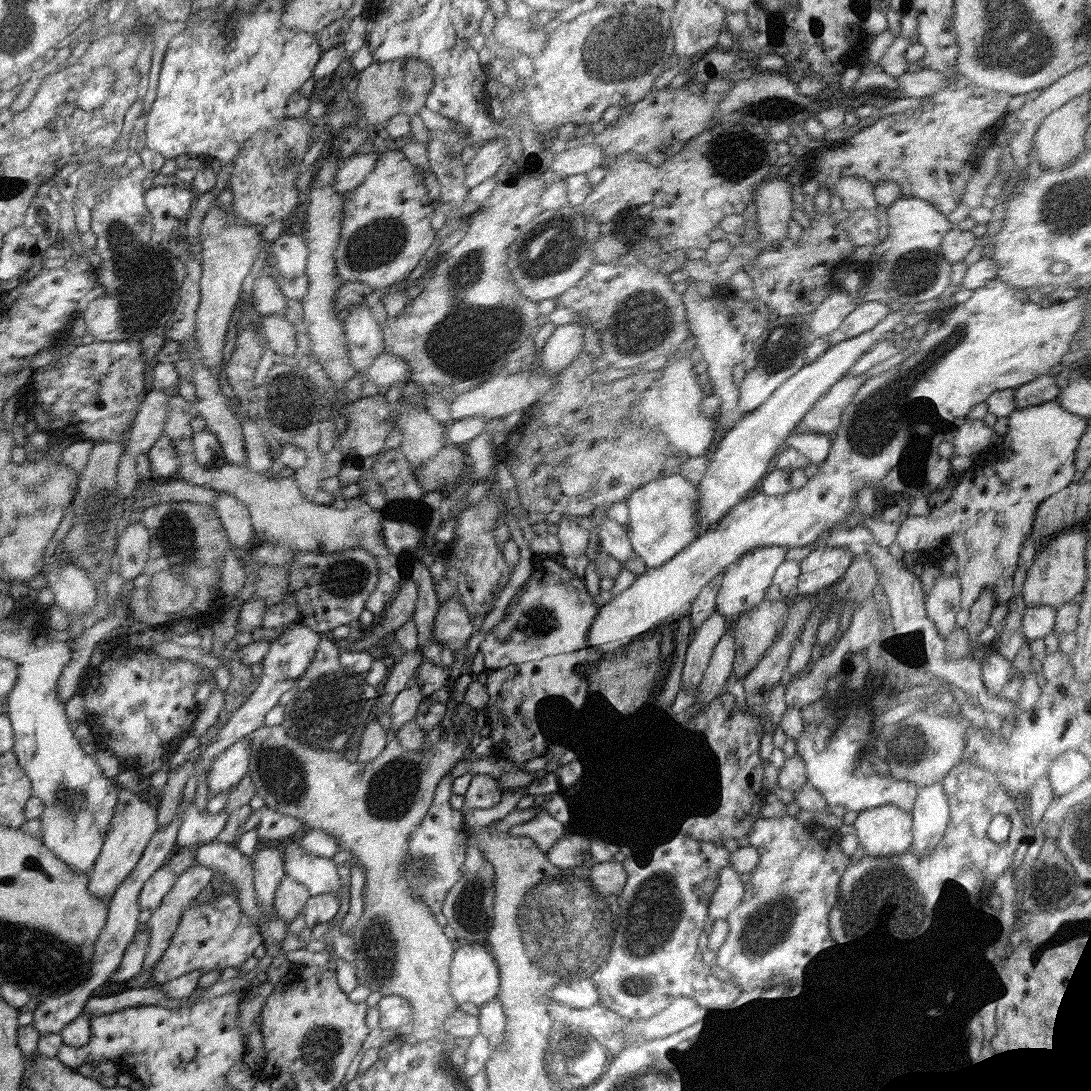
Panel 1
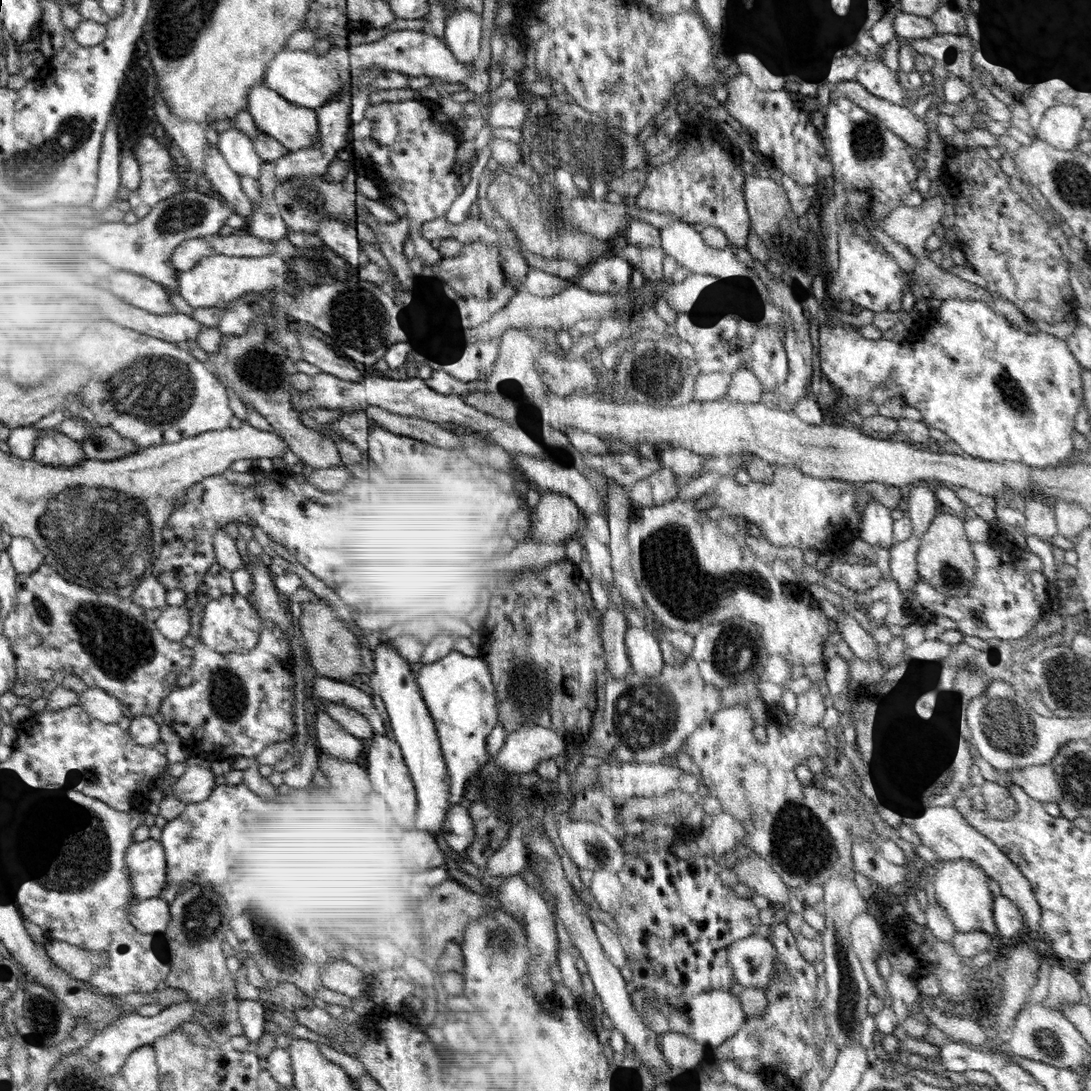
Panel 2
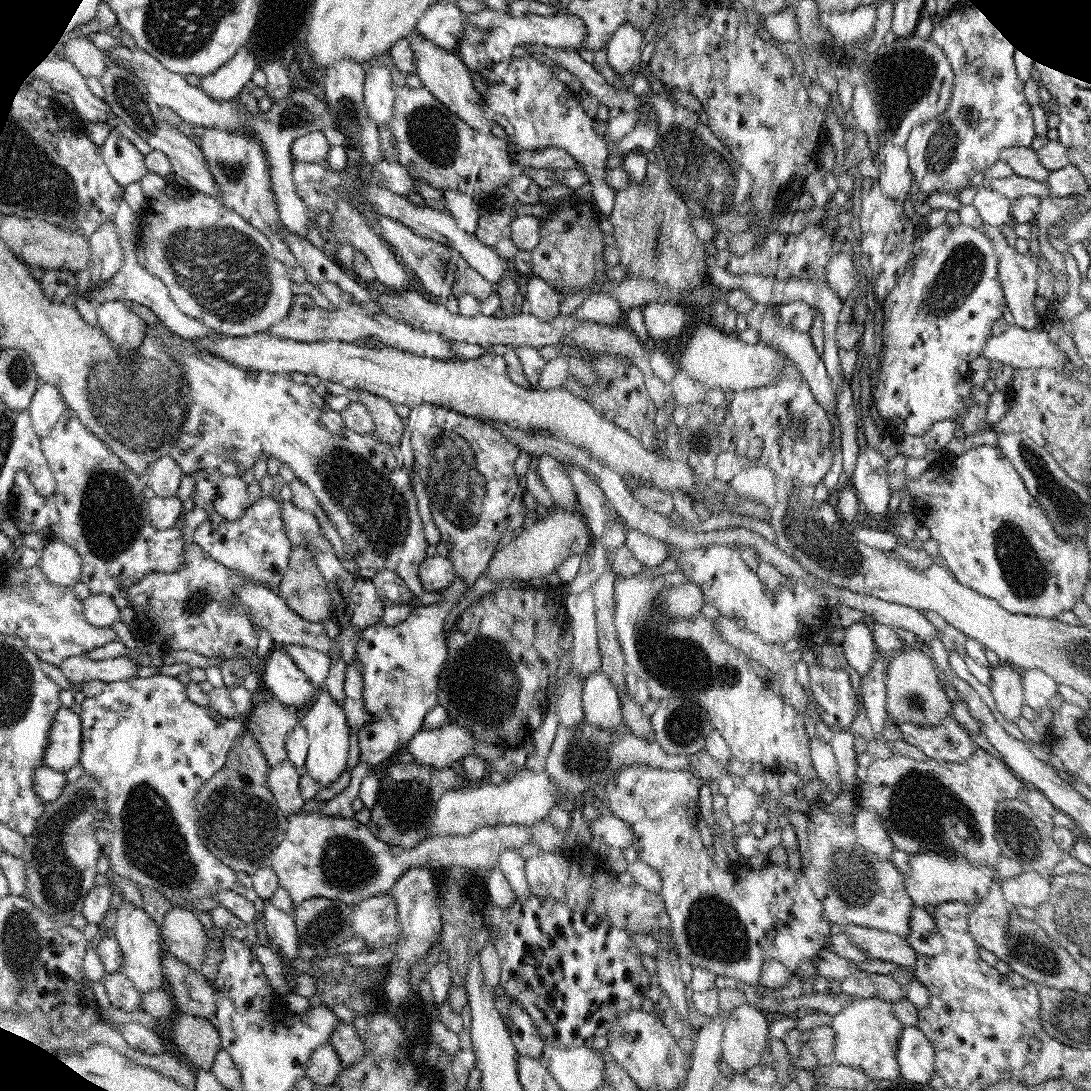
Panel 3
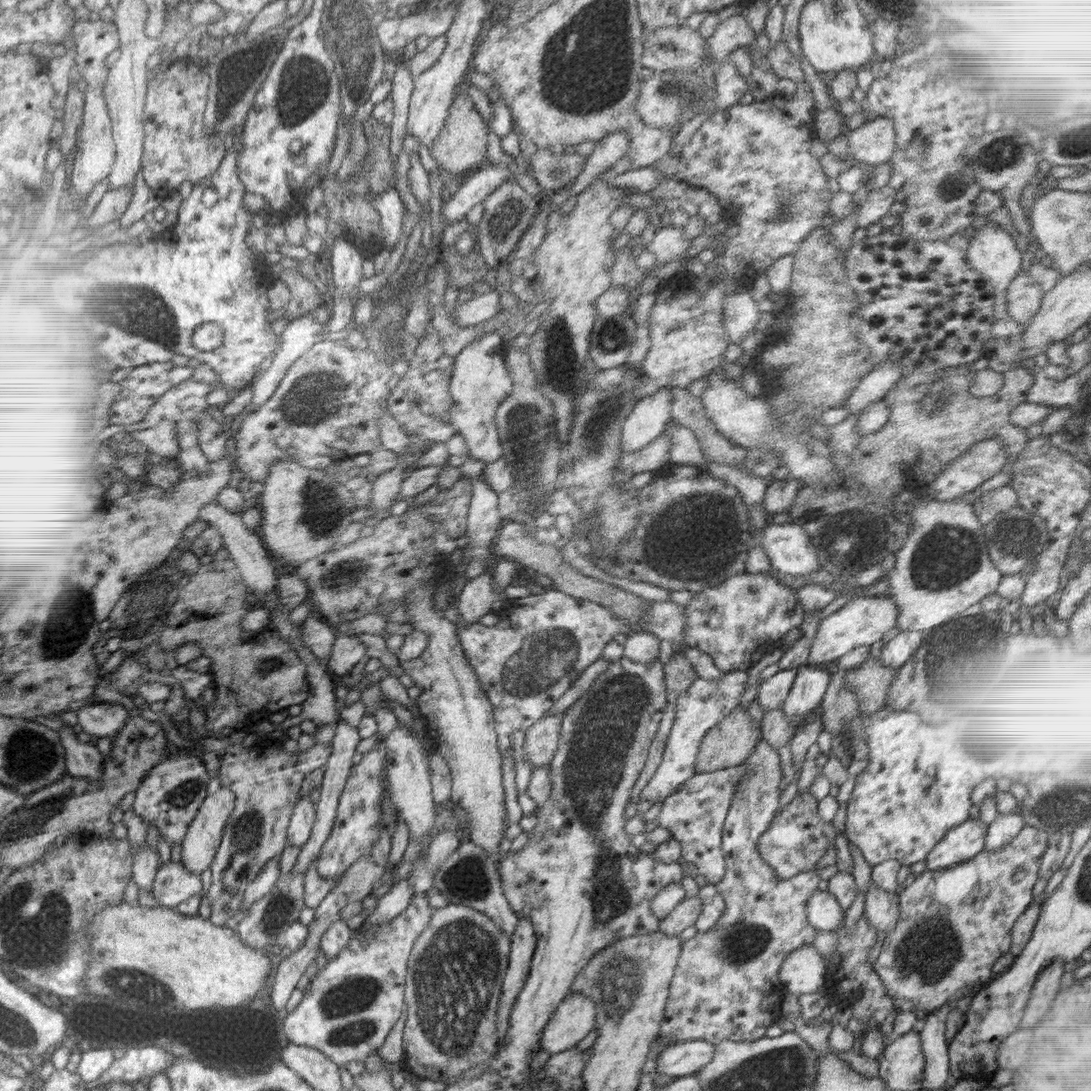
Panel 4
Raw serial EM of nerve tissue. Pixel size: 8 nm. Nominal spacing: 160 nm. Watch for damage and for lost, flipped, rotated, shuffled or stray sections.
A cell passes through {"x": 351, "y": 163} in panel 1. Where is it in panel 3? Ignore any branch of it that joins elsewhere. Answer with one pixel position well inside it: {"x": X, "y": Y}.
{"x": 857, "y": 646}

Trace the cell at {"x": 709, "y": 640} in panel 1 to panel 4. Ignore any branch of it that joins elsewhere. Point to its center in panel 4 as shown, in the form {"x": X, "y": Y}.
{"x": 774, "y": 692}

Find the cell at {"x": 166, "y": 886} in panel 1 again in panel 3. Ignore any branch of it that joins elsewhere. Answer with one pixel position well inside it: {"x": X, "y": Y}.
{"x": 378, "y": 89}

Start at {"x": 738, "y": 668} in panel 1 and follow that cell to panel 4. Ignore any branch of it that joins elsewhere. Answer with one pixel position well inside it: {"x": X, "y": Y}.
{"x": 873, "y": 683}

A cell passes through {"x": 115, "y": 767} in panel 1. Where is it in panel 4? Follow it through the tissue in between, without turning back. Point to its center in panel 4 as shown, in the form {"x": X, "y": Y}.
{"x": 198, "y": 852}

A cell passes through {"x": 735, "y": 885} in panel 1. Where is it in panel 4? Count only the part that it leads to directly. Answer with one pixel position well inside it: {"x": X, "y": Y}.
{"x": 804, "y": 973}

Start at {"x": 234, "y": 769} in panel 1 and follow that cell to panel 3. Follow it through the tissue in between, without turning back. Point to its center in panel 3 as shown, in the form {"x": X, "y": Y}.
{"x": 463, "y": 210}

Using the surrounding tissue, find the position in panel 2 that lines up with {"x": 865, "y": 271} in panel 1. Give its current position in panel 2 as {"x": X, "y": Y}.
{"x": 658, "y": 951}

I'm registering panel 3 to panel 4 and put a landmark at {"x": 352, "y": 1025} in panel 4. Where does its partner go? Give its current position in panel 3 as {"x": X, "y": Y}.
{"x": 220, "y": 151}

